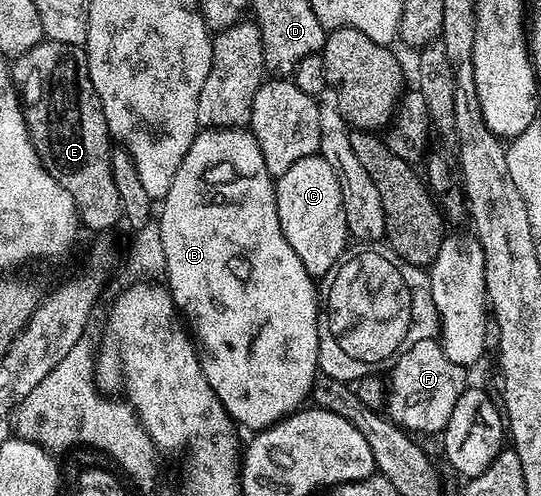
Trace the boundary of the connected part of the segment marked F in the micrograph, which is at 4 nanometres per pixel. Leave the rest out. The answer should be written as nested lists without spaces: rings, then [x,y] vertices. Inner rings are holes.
[[[436,339],[418,341],[418,345],[410,345],[406,353],[391,364],[392,380],[388,379],[386,415],[400,428],[404,428],[408,433],[421,431],[424,435],[432,435],[443,432],[445,425],[450,421],[450,413],[454,413],[454,404],[458,402],[458,397],[463,393],[466,386],[465,368],[459,367],[450,357],[446,357],[443,346]]]

